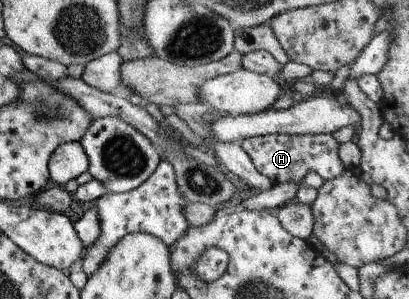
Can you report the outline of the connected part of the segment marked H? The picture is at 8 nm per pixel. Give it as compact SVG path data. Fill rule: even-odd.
M331 134L315 135L264 135L248 137L241 142L241 147L249 156L255 169L273 183L295 181L300 183L306 173L315 172L324 181L339 177L344 170L337 156L339 144Z

